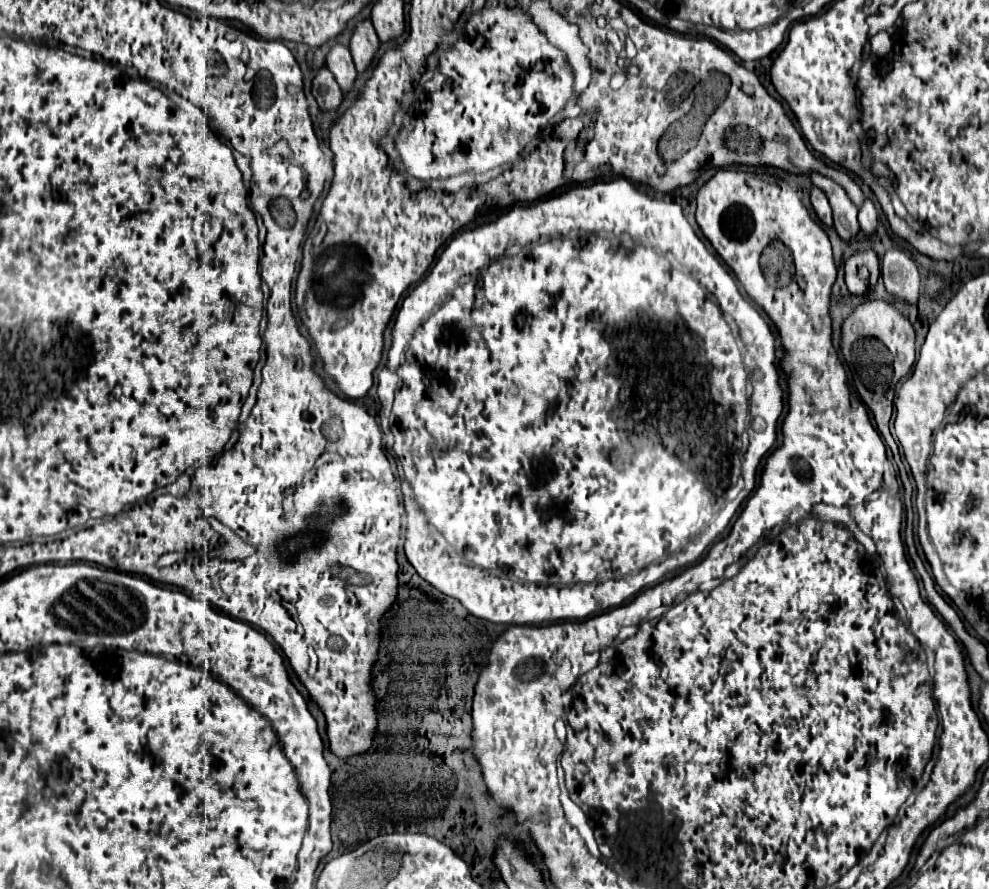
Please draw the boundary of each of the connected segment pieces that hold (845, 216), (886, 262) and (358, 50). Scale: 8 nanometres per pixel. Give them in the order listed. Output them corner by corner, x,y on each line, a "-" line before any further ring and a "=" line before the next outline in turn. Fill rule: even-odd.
816,172
810,174
810,180
814,186
822,188
830,200
830,206
832,206
832,212
834,212
834,228
836,232
844,238
844,240
850,240
858,230
858,220
856,220
856,214
858,214
858,208
854,206
854,202
848,198
846,190
838,184
838,182
832,182
832,178
826,178
826,176
820,176
=
890,248
886,250
882,258
882,280
886,284
886,290
894,294
896,298
902,298
910,304
918,300
918,290
920,290
920,272
910,258
900,248
=
362,20
356,24
352,36
350,36
350,52
356,64
358,72
364,72
364,68
372,62
376,50
378,50
378,36
370,20

